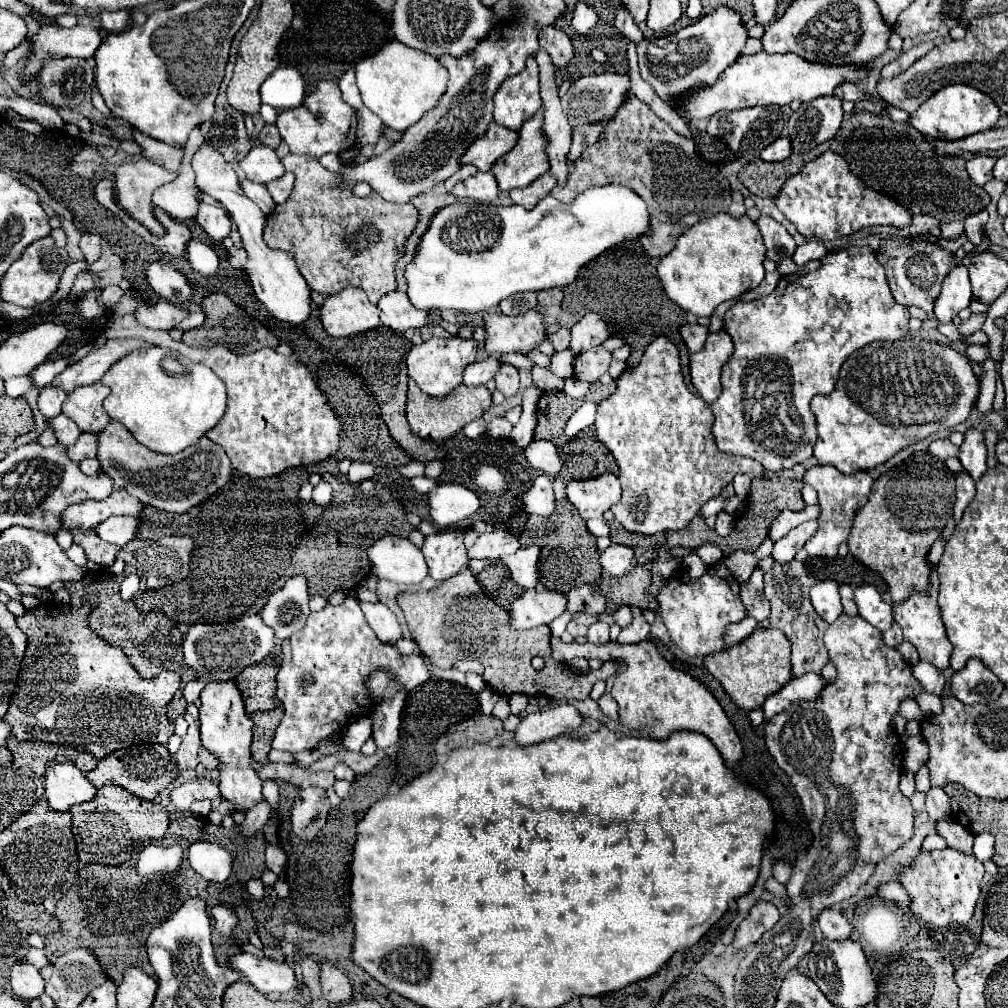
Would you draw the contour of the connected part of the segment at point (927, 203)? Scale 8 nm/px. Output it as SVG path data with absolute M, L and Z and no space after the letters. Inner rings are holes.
M869 110L855 112L825 146L839 152L847 160L851 172L859 176L867 188L893 198L913 216L929 214L939 222L953 222L965 220L989 204L989 194L971 182L961 156L939 156L935 148L931 148L933 144L919 136L911 124L893 122L885 110L879 114Z

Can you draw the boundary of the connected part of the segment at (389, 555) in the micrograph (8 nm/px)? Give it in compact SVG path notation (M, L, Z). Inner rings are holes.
M383 536L367 550L373 574L399 584L419 584L427 576L423 552L401 536Z

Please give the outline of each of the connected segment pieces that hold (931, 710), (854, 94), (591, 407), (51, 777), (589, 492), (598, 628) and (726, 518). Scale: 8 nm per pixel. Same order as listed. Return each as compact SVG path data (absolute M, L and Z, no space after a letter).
M923 692L923 694L919 694L915 700L919 702L921 710L923 710L927 716L929 716L929 714L939 714L939 710L943 708L943 702L941 702L941 698L939 698L939 696L933 696L933 694L929 694L929 692Z
M843 82L843 84L839 84L837 88L835 88L835 92L833 92L833 96L837 96L837 98L841 98L841 100L851 100L851 102L857 102L857 100L861 100L863 96L867 96L865 92L861 92L857 86L853 86L851 82Z
M585 402L585 404L567 420L567 424L565 424L565 436L567 436L569 440L573 440L581 430L585 430L585 428L589 428L589 426L593 424L593 420L595 420L595 408L597 408L595 402Z
M53 764L47 768L45 778L47 788L43 798L47 806L57 812L65 812L75 804L89 802L97 792L97 788L73 764Z
M603 474L593 480L571 480L567 482L567 498L583 520L603 518L603 512L619 502L621 484L613 474Z
M595 622L587 632L587 640L597 646L607 644L609 642L609 626L605 622Z
M719 514L717 516L717 524L715 524L715 532L719 534L719 536L727 536L729 532L733 530L733 516L731 514Z

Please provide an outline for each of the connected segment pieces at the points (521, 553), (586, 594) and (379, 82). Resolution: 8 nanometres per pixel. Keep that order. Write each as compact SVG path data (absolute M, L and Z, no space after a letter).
M519 546L519 550L515 554L507 554L503 558L495 558L495 570L499 568L499 560L501 566L505 564L509 568L511 580L525 590L529 588L539 588L539 572L537 572L537 564L539 564L539 548L531 546Z
M579 586L571 594L567 594L567 612L571 616L585 614L585 616L597 616L605 610L605 600L599 588L593 586Z
M391 40L379 52L361 58L355 64L355 72L363 104L377 114L385 126L399 132L413 126L423 112L431 110L447 88L447 70L439 64L439 60L431 54L409 48L399 40Z

